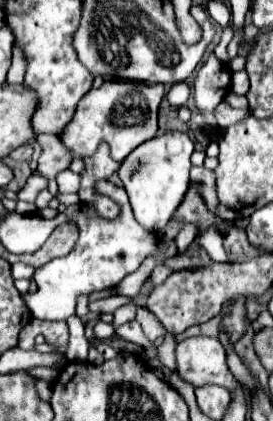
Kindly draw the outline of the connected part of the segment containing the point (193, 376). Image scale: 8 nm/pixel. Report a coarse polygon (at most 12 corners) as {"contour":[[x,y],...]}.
{"contour":[[189,337],[175,349],[181,381],[233,391],[237,379],[215,337]]}

